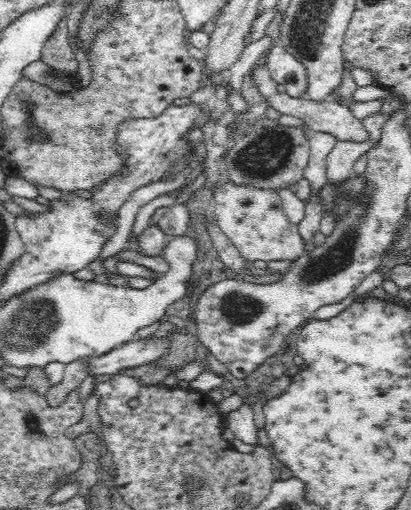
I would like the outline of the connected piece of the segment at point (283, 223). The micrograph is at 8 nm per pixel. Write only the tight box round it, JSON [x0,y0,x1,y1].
[210,184,309,265]

